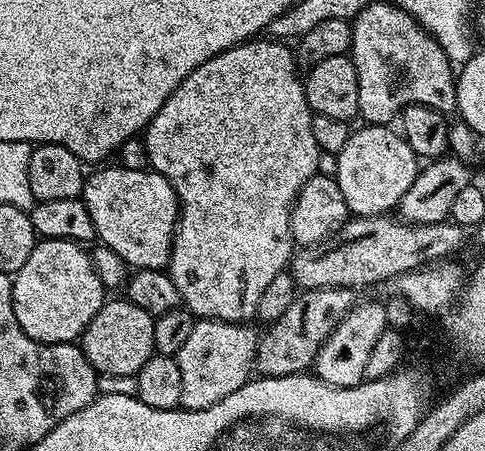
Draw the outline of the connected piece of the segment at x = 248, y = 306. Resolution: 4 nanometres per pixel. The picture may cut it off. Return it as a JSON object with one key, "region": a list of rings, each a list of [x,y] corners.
{"region":[[[251,38],[244,44],[237,44],[234,48],[224,50],[220,54],[216,54],[216,58],[208,58],[208,62],[204,62],[204,66],[196,66],[196,70],[192,70],[192,74],[188,74],[188,78],[184,78],[184,82],[180,82],[180,86],[176,86],[176,90],[164,102],[164,106],[160,106],[160,110],[152,118],[152,122],[144,129],[144,143],[146,145],[146,158],[149,167],[153,171],[158,172],[162,176],[168,178],[168,182],[176,190],[178,195],[178,227],[174,230],[174,245],[170,251],[170,262],[168,271],[172,282],[176,282],[176,290],[180,290],[180,298],[186,311],[193,312],[195,317],[203,320],[223,320],[224,322],[232,322],[233,324],[241,324],[250,322],[257,317],[258,307],[260,306],[260,298],[264,294],[264,290],[272,282],[272,278],[276,278],[276,274],[287,271],[288,265],[291,263],[292,257],[296,252],[294,235],[292,234],[292,226],[290,225],[290,215],[294,209],[294,204],[298,200],[300,190],[308,182],[308,178],[312,178],[318,171],[318,143],[316,137],[312,135],[312,122],[314,121],[314,113],[310,111],[308,106],[308,98],[306,97],[306,86],[303,77],[298,76],[298,68],[300,69],[299,61],[296,59],[295,53],[292,51],[289,43],[283,42],[277,38]]]}

